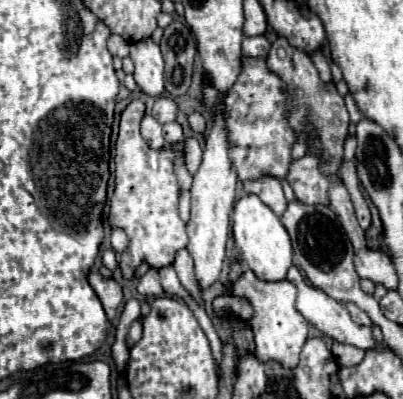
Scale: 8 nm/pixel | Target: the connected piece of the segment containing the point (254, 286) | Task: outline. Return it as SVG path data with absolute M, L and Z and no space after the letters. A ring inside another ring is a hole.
M246 268L240 280L232 284L232 292L238 296L244 296L250 300L254 306L254 318L250 320L252 330L254 330L254 340L256 340L256 358L260 362L276 360L286 368L298 366L298 356L300 350L308 338L308 322L304 316L294 308L296 302L296 286L288 280L280 282L264 282L256 278L256 274Z

